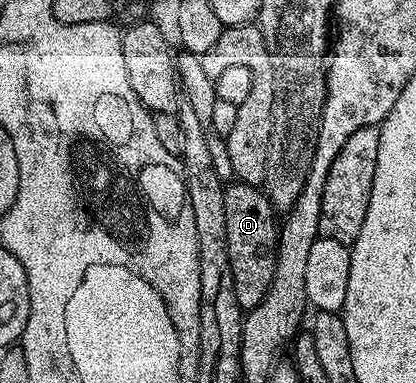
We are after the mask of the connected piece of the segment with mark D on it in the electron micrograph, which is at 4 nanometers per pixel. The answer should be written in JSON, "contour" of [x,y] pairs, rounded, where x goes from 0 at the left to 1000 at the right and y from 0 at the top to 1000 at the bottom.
{"contour":[[[558,475],[541,488],[543,642],[553,653],[553,705],[572,799],[594,809],[632,789],[663,713],[668,556],[642,507],[618,483]]]}

